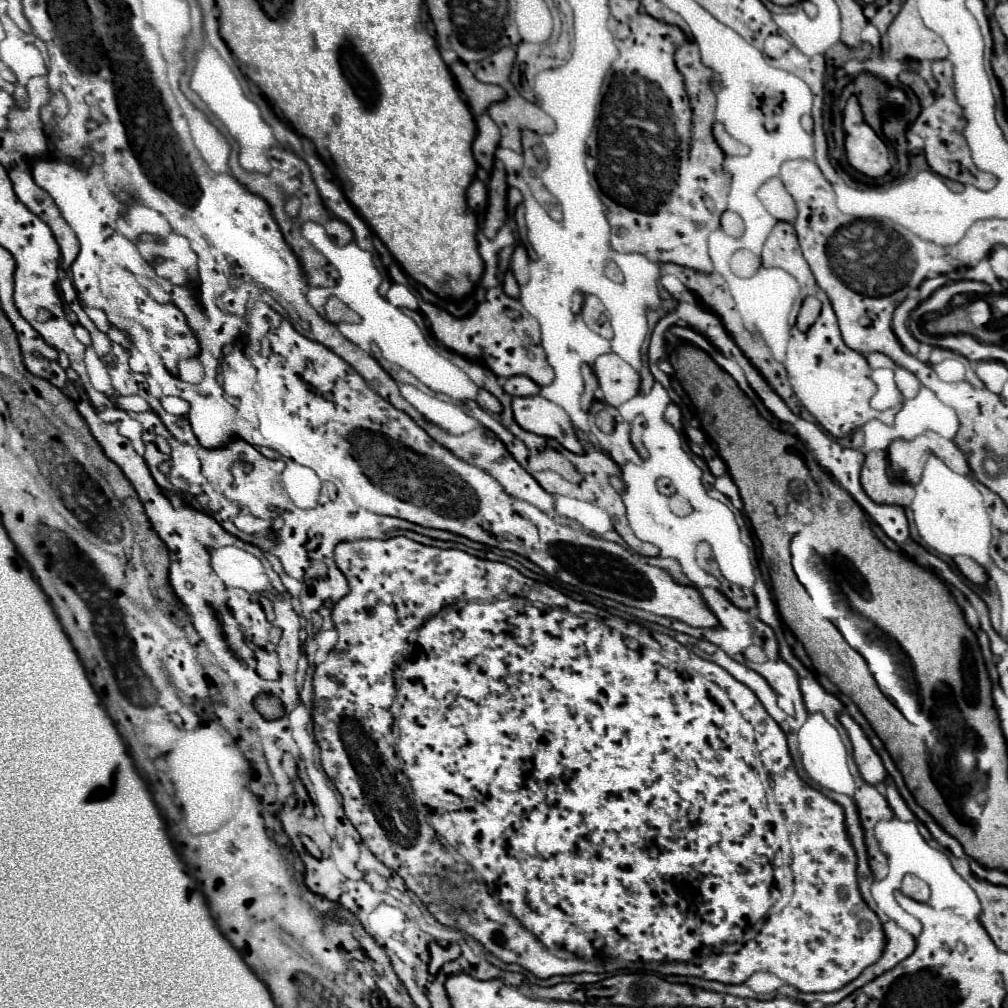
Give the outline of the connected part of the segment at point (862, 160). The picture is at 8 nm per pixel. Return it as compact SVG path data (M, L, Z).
M856 96L848 98L844 110L844 130L846 130L846 156L848 162L862 174L870 178L884 176L890 170L888 148L878 138L878 134L864 124L862 110Z

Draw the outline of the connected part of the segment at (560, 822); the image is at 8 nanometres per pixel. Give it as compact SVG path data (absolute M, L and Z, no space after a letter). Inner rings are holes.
M396 536L396 538L390 538L390 540L350 540L350 542L340 542L340 544L338 544L338 546L336 546L336 564L338 564L338 568L340 568L340 570L342 570L342 574L344 574L344 576L346 576L346 580L348 580L348 584L350 584L350 592L348 592L348 594L346 594L346 596L344 596L344 598L340 598L340 600L338 600L338 602L336 602L336 604L334 604L334 606L333 606L333 607L332 607L332 610L331 610L331 611L332 611L332 620L333 620L333 622L334 622L334 628L333 628L333 629L332 629L332 630L338 630L338 642L336 642L336 646L334 646L334 650L332 650L332 652L330 652L330 654L328 654L328 658L326 658L326 662L324 662L324 664L318 664L318 666L316 666L316 672L314 672L314 710L312 710L312 718L314 718L314 736L316 736L316 742L318 742L318 746L320 746L320 762L322 762L322 768L324 768L324 772L326 772L326 774L328 774L328 778L330 778L330 780L332 780L332 784L334 784L334 786L336 786L336 788L338 788L338 792L340 792L340 794L342 794L342 798L344 798L344 812L346 812L346 816L348 816L348 820L350 820L350 822L352 822L352 824L354 824L354 828L356 828L356 830L358 830L358 832L360 832L360 836L362 836L362 840L364 840L364 844L368 844L368 848L370 848L370 850L372 850L372 854L374 854L374 856L376 856L376 858L378 858L378 860L380 860L380 862L382 862L382 864L384 864L384 866L388 866L388 868L390 868L390 870L394 870L394 872L396 872L396 874L400 874L400 876L402 876L402 878L404 878L404 882L406 882L406 886L408 886L408 888L410 888L410 890L412 890L412 892L414 892L414 894L416 894L416 896L418 896L418 898L420 898L420 900L422 900L422 902L424 902L424 906L426 906L426 908L428 908L428 910L430 910L430 912L432 912L432 916L434 916L434 918L436 918L436 920L438 920L438 922L440 922L440 924L444 924L444 926L450 926L450 928L456 928L456 930L460 930L460 932L464 932L464 934L470 934L470 936L472 936L472 938L474 938L474 940L478 940L478 942L480 942L480 944L482 944L482 946L484 946L484 948L486 948L486 950L488 950L488 952L492 952L492 954L494 954L494 956L496 956L496 958L500 958L500 960L502 960L502 962L508 962L508 964L512 964L512 962L516 962L516 964L520 964L520 966L522 966L522 968L526 968L526 970L528 970L528 972L532 972L532 974L534 974L534 976L536 976L536 978L550 978L550 976L556 976L556 975L558 975L558 976L568 976L568 975L573 975L573 974L575 974L575 973L579 973L579 972L591 972L591 973L600 973L600 972L614 972L614 962L598 962L598 961L597 961L597 960L596 960L596 959L595 959L595 958L598 958L598 960L628 960L628 962L638 962L638 960L642 960L642 962L656 962L656 973L658 973L658 974L659 974L659 973L660 973L660 974L661 974L661 975L662 975L662 976L668 976L668 975L676 975L676 976L698 976L698 978L704 978L704 980L716 980L716 982L722 982L722 984L744 984L744 982L746 982L746 980L748 980L748 978L750 978L750 976L752 976L752 974L754 974L754 972L772 972L772 974L776 974L776 976L778 976L778 978L782 978L782 980L784 980L784 982L786 982L786 984L790 984L790 986L794 986L794 988L798 988L798 990L800 990L800 992L834 992L834 990L840 990L840 988L844 988L844 986L846 986L846 984L850 984L850 982L852 982L852 980L856 980L856 978L858 978L858 976L860 976L860 972L862 972L862 970L864 970L864 968L868 968L868 966L872 966L872 964L874 964L874 962L876 962L876 960L878 960L878 958L880 958L880 956L882 956L882 952L884 952L884 946L886 946L886 934L884 934L884 928L882 928L882 922L880 922L880 920L878 920L878 916L876 916L876 914L874 914L874 912L872 912L872 910L870 910L870 908L868 908L868 904L866 904L866 902L864 902L864 900L862 900L862 894L860 894L860 888L858 888L858 878L856 878L856 862L858 862L858 860L856 860L856 850L854 850L854 846L852 846L852 842L850 842L850 836L848 836L848 832L846 832L846 818L844 818L844 808L842 808L842 806L840 806L840 804L838 804L838 802L832 802L832 800L830 800L830 798L826 798L826 796L824 796L824 794L822 794L822 792L818 792L818 790L814 790L814 788L810 788L810 786L808 786L808 784L804 784L804 782L802 782L802 780L800 780L800 776L798 776L798 772L796 772L796 768L794 768L794 762L792 762L792 758L790 758L790 752L788 752L788 744L786 744L786 734L784 734L784 732L782 732L782 730L780 730L780 726L778 726L778 724L776 724L776 722L774 722L774 720L772 720L772 716L770 716L770 714L768 714L768 712L766 712L766 710L764 710L764 706L762 706L762 704L760 704L760 700L758 700L758 698L756 698L756 694L754 694L754 692L752 692L752 690L750 690L750 688L748 688L748 686L744 686L744 684L742 684L742 682L738 682L738 680L734 680L734 678L732 678L732 676L730 676L730 674L728 674L728 672L726 672L726 670L724 670L724 668L720 668L720 666L718 666L718 664L714 664L714 662L708 662L708 660L702 660L702 658L698 658L698 656L694 656L694 652L692 652L692 651L691 651L691 650L690 650L690 649L688 649L688 648L686 648L686 647L685 647L685 646L682 646L682 645L681 645L681 644L680 644L680 643L678 643L678 642L677 642L677 641L676 641L676 640L674 640L674 638L672 638L672 637L670 637L670 636L668 636L668 635L666 635L666 634L662 634L662 633L659 633L659 632L656 632L656 639L655 639L655 638L654 638L654 637L653 637L653 635L652 635L652 633L651 633L651 632L650 632L650 631L649 631L649 630L648 630L648 629L647 629L647 628L645 628L645 627L643 627L643 626L641 626L641 625L640 625L640 624L637 624L637 623L633 623L633 622L632 622L632 623L630 623L630 622L625 622L625 621L623 621L623 620L622 620L622 619L620 619L620 618L618 618L618 617L616 617L616 616L613 616L613 615L612 615L612 614L610 614L610 613L608 613L608 612L606 612L606 611L604 611L604 610L603 610L603 609L600 609L600 608L597 608L597 607L595 607L595 606L593 606L593 605L591 605L591 604L588 604L588 603L584 603L584 602L578 602L578 601L576 601L576 600L574 600L574 599L572 599L572 598L570 598L570 597L568 597L568 596L566 596L566 595L564 595L564 594L562 594L562 593L561 593L561 592L559 592L559 591L558 591L558 590L556 590L556 589L554 589L554 588L552 588L552 587L550 587L550 586L546 586L546 584L542 584L542 588L540 588L540 586L538 586L538 584L536 584L536 582L530 582L530 580L528 580L528 578L526 578L526 576L522 576L522 574L520 574L520 572L516 572L516 570L514 570L514 568L510 568L510 566L508 566L508 564L502 564L502 562L490 562L490 560L480 560L480 558L476 558L476 556L470 556L470 554L466 554L466 552L462 552L462 550L442 550L442 548L434 548L434 546L424 546L424 544L418 544L418 542L414 542L414 540L410 540L410 538L404 538L404 536ZM536 602L542 602L542 604L546 604L546 606L548 606L548 608L536 608L536 606L534 606L534 604L536 604ZM586 612L590 612L590 613L592 613L592 614L595 614L595 615L596 615L596 616L597 616L597 617L598 617L598 618L599 618L599 619L600 619L600 620L601 620L601 622L600 622L600 620L588 620L588 618L582 618L582 616L576 616L576 614L577 614L577 615L580 615L580 614L583 614L583 613L586 613ZM670 890L674 890L674 892L676 892L676 898L674 898L674 902L676 902L676 904L674 904L674 906L680 906L680 910L670 910L670 902L672 902L672 900L670 900ZM751 926L762 926L762 930L760 930L760 932L758 932L758 936L756 936L756 938L754 938L754 940L750 940L750 942L746 942L746 944L744 944L744 946L742 946L742 948L740 948L740 951L739 951L739 948L738 948L738 947L739 947L739 942L740 942L740 941L742 941L742 940L743 940L743 938L744 938L744 934L746 934L746 932L747 932L747 931L748 931L748 929L750 929L750 928L751 928Z

